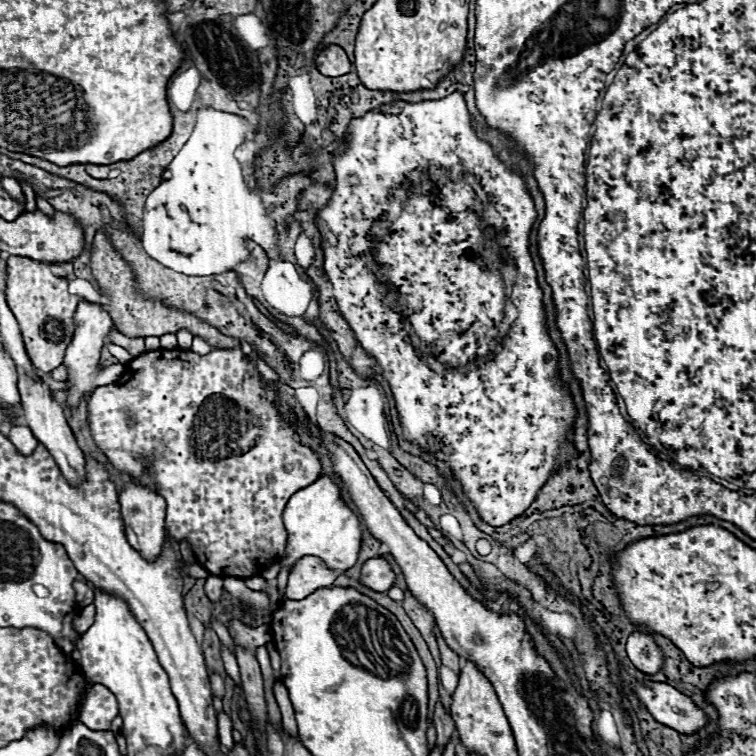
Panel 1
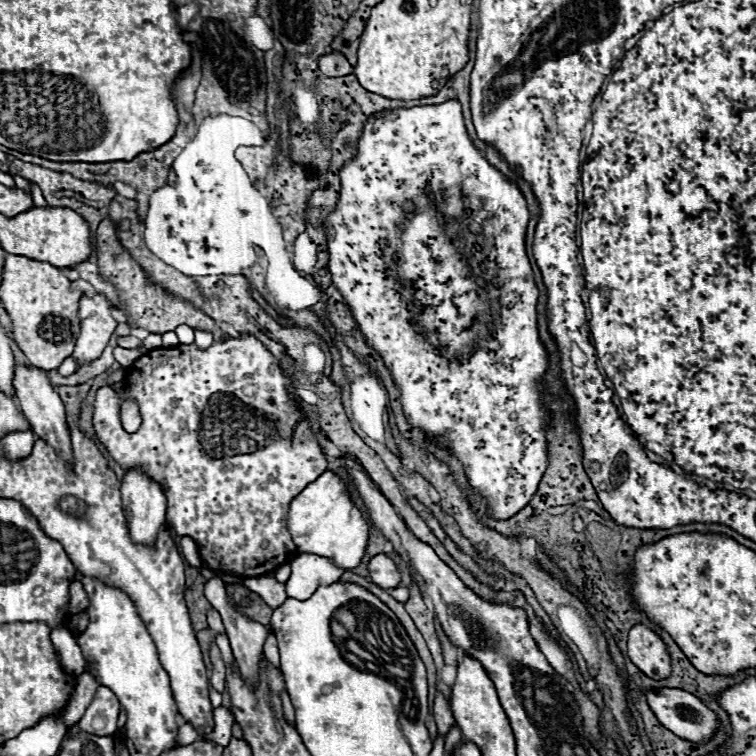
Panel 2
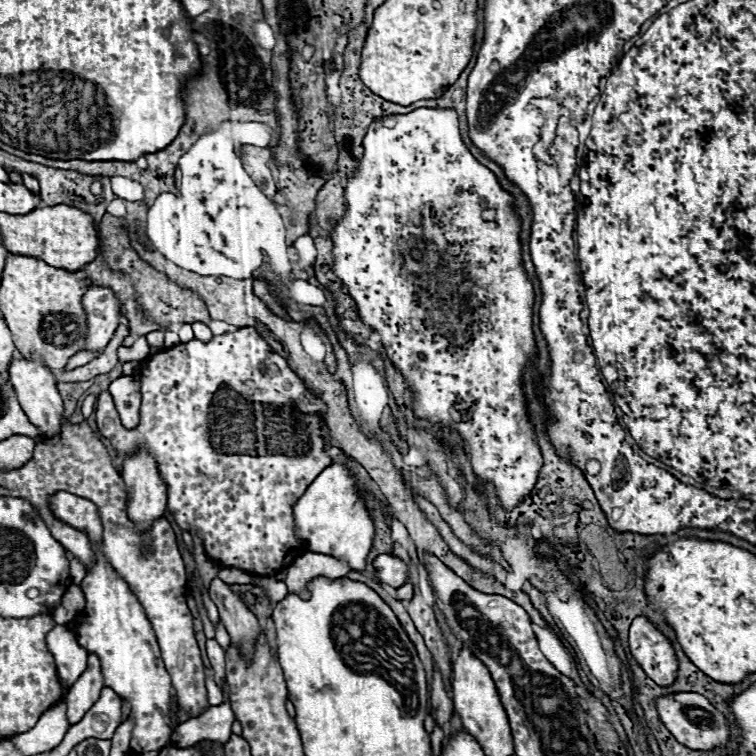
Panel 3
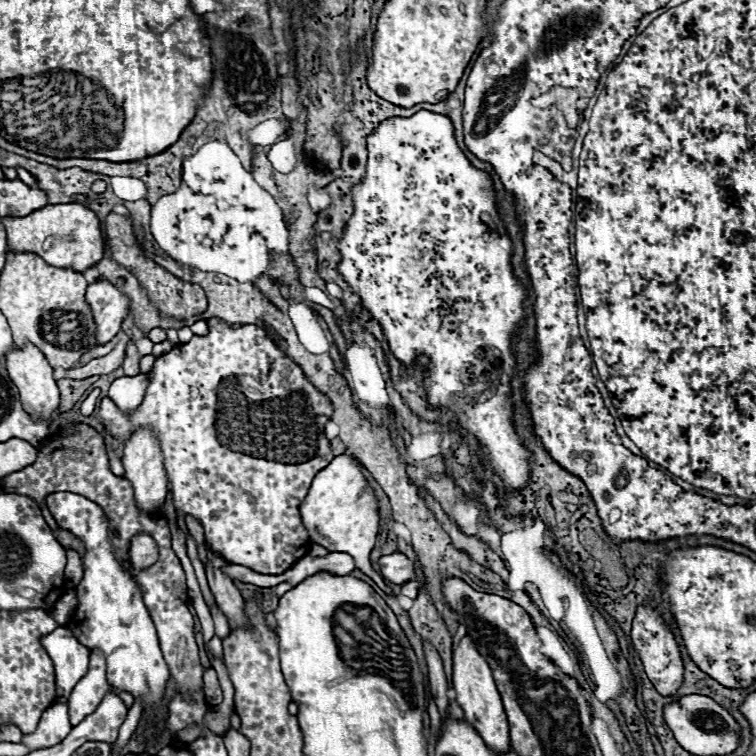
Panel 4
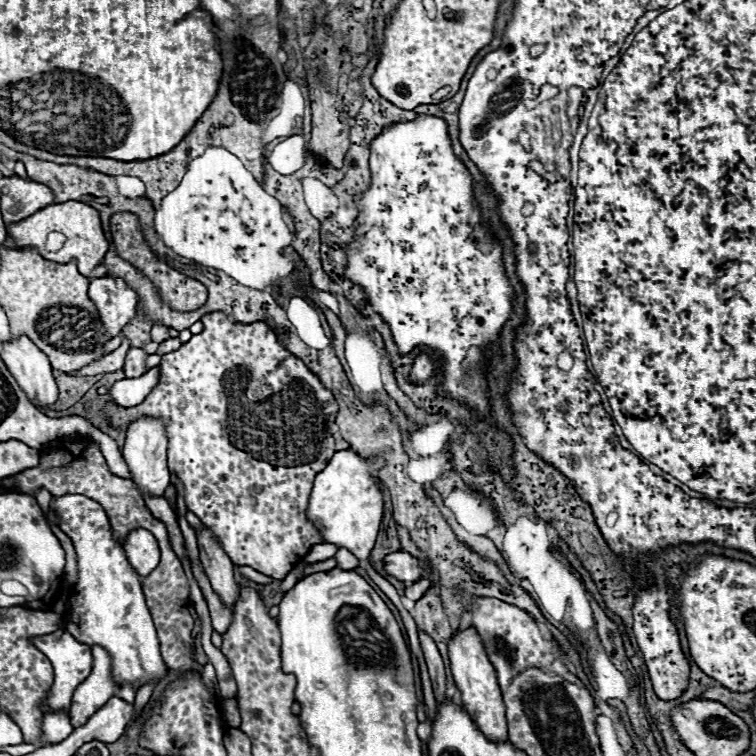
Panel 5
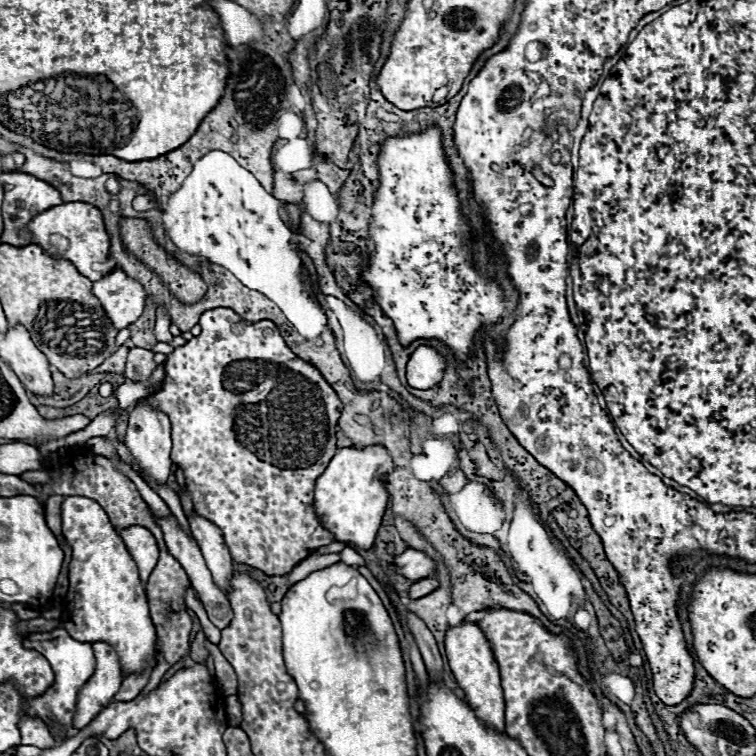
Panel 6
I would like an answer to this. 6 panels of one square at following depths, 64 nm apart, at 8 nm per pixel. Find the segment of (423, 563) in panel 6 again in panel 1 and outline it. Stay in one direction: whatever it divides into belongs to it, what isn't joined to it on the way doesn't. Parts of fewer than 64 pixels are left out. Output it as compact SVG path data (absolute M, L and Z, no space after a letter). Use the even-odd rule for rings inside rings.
M370 558L362 564L360 582L376 592L386 592L394 584L394 572L384 558Z

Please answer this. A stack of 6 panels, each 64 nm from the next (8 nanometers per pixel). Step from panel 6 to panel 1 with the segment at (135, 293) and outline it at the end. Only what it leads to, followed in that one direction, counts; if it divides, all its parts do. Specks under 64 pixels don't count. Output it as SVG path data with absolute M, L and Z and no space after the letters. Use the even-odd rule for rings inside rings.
M80 302L78 310L74 314L74 336L70 346L66 348L66 356L64 356L64 366L68 370L68 398L66 398L66 406L68 408L78 408L82 398L92 394L98 386L104 384L112 384L116 382L122 372L124 372L124 364L110 364L110 366L100 366L100 350L104 346L104 338L108 336L110 328L114 326L108 312L100 308L100 304L90 304L90 302Z

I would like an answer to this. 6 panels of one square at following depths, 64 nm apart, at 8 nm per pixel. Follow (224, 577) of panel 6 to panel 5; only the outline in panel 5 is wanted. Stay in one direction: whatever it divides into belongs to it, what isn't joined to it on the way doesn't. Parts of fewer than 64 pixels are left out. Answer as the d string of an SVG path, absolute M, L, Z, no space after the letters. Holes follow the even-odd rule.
M204 528L198 534L198 546L200 546L200 560L212 584L212 590L220 596L226 608L234 610L234 604L238 600L238 590L240 590L234 580L234 572L232 572L234 564L230 562L226 552L216 544L208 528Z

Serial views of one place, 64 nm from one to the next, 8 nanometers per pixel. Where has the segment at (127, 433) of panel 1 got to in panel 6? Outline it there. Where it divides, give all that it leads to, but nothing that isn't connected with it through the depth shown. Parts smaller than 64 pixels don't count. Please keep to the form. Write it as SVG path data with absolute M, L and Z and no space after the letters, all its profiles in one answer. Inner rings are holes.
M214 308L202 314L200 326L200 336L166 356L166 376L160 390L148 396L148 404L170 418L172 462L184 472L194 512L220 528L234 562L258 568L268 576L284 576L314 548L332 542L314 514L312 492L316 476L336 454L334 426L342 410L340 398L312 364L290 352L270 320L248 324L230 308Z

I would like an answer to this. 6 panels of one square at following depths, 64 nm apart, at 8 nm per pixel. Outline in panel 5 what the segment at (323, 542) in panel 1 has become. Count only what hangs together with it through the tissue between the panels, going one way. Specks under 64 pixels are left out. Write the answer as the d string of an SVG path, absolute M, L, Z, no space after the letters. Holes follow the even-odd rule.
M350 450L336 452L332 456L332 460L328 462L328 466L322 472L316 474L314 488L312 488L312 494L310 494L310 500L308 500L308 508L306 508L306 516L314 524L314 528L320 532L320 536L326 544L336 544L338 548L346 548L360 560L360 566L366 568L366 572L375 584L399 610L406 628L411 655L416 658L417 662L420 662L420 678L422 678L426 714L428 714L428 718L434 718L436 716L436 700L434 700L430 678L428 678L428 669L420 647L416 623L410 613L403 607L400 595L394 586L380 576L368 562L368 556L370 556L370 550L374 548L374 540L376 540L380 520L382 520L384 502L382 502L382 494L376 486L376 476L374 476L374 472L380 470L382 466L384 466L384 460L380 460L380 458L364 460L356 452L350 452Z

